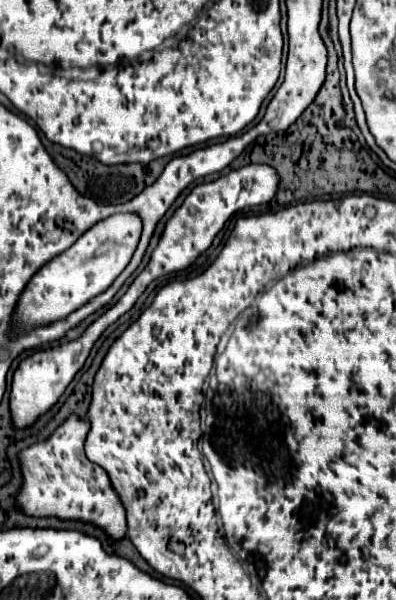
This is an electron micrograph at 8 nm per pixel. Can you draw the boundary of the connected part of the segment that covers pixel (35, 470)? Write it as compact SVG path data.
M72 415L52 433L48 441L24 449L20 453L24 483L16 499L26 515L90 521L102 527L110 537L120 539L126 535L124 509L118 497L112 493L104 469L84 457L86 433L88 421L82 421Z

